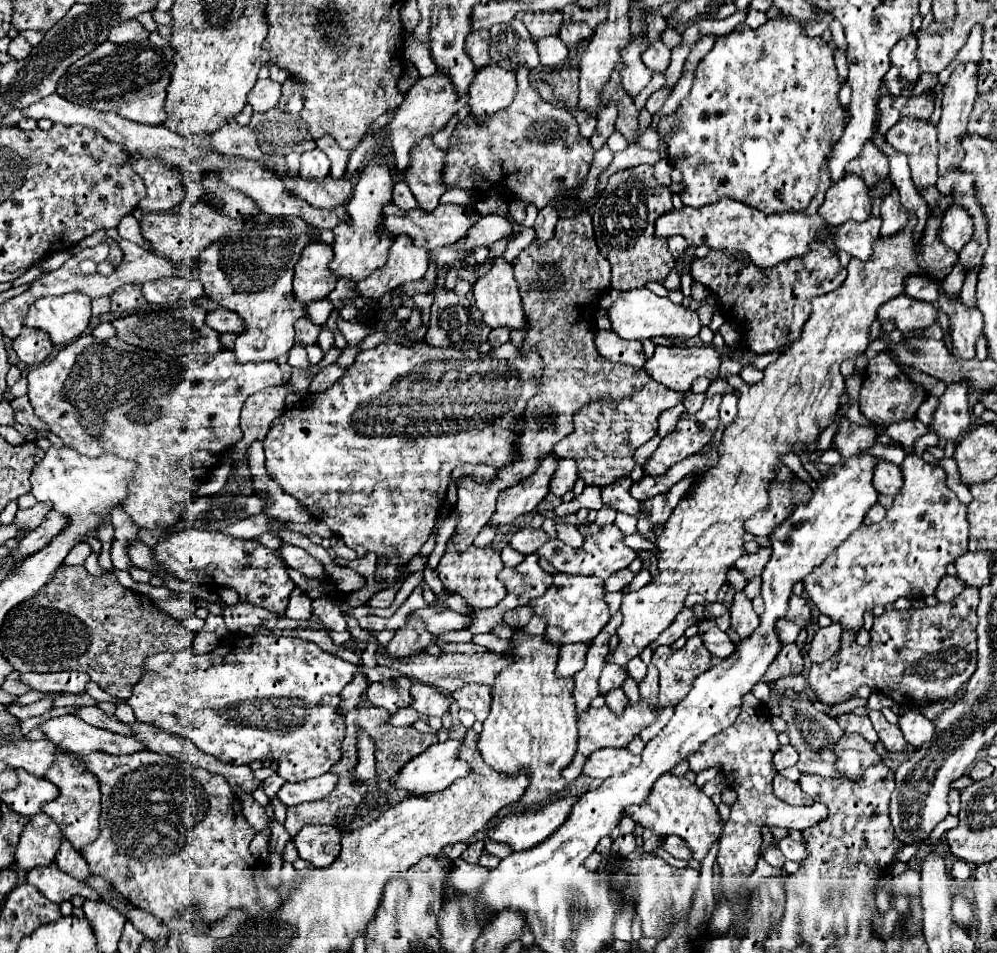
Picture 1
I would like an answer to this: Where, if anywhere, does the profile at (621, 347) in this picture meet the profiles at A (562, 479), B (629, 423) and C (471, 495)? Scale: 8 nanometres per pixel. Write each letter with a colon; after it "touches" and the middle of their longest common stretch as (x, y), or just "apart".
A: apart
B: apart
C: touches (610, 360)

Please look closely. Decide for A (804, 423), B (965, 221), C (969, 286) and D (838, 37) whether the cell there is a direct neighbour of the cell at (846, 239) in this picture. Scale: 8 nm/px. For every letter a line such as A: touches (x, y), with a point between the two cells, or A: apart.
A: touches (870, 256)
B: apart
C: apart
D: apart

